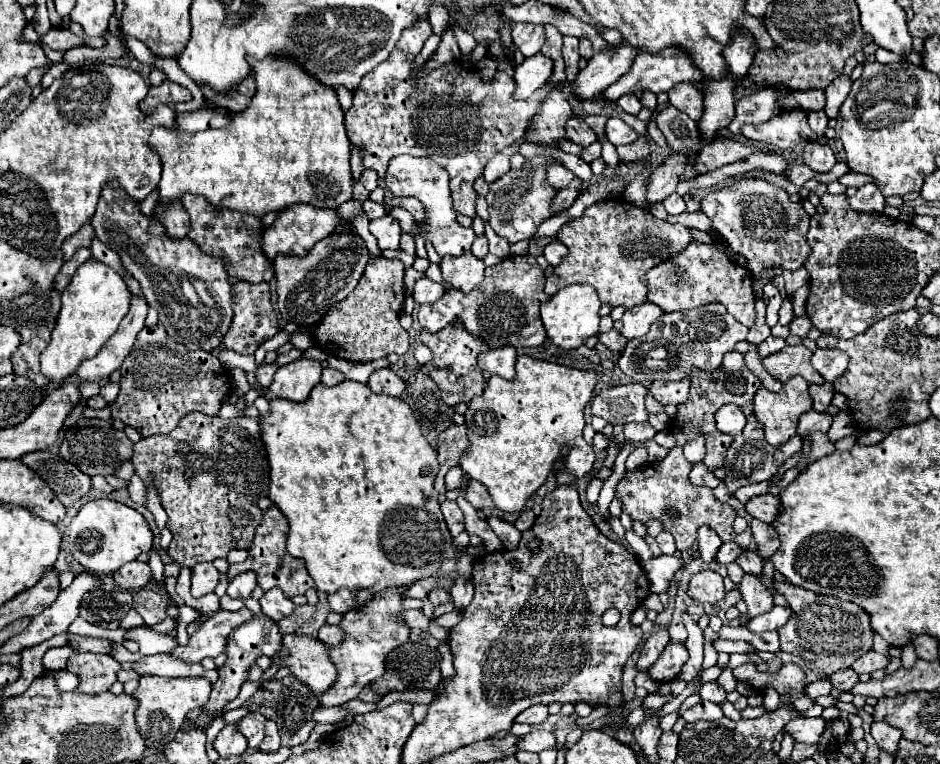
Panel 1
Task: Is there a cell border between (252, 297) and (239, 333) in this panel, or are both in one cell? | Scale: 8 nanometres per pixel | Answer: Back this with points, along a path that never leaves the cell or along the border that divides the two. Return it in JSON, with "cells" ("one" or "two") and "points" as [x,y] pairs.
{"cells":"one","points":[[244,329]]}

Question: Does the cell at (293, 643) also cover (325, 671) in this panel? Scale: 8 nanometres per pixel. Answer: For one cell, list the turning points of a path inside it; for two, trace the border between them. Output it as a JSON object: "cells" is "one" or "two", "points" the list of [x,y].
{"cells":"one","points":[[308,659]]}

